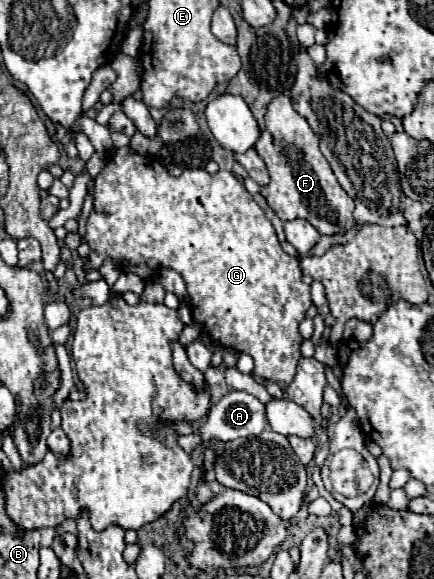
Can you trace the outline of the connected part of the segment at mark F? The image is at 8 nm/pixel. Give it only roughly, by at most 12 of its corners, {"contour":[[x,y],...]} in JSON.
{"contour":[[287,95],[269,103],[255,151],[281,221],[321,235],[353,225],[317,135]]}

